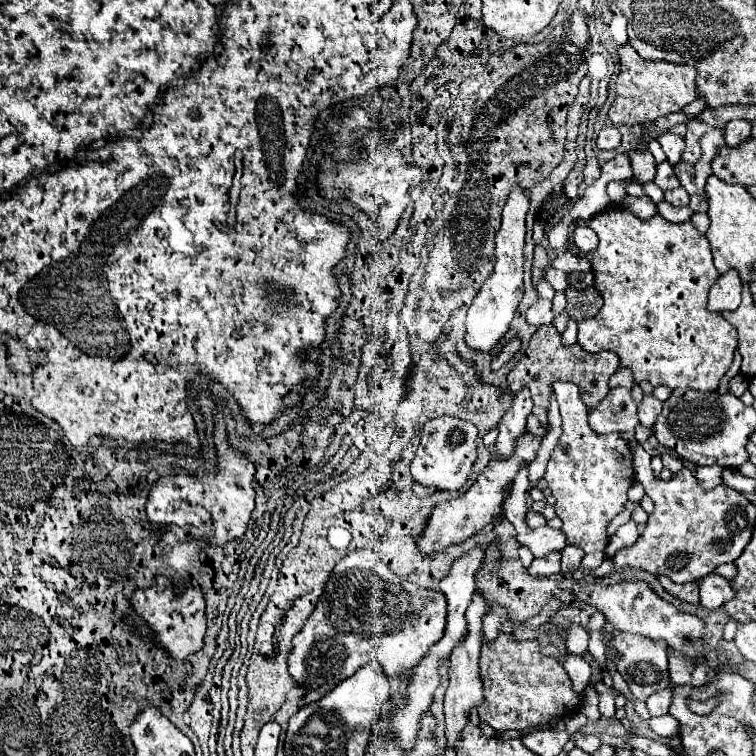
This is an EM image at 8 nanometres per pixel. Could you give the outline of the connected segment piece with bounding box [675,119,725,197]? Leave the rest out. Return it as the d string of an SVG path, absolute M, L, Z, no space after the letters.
M689 119L685 123L685 151L677 163L677 179L691 195L705 197L705 181L711 175L709 161L717 153L719 145L725 145L723 129L715 129L699 119Z

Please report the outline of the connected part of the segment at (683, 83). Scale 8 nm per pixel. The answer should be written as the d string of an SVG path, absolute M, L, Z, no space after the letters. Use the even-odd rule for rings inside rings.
M629 43L619 47L617 53L621 63L621 73L617 75L617 89L615 89L617 93L609 109L609 119L615 125L653 123L657 117L681 111L681 107L697 99L695 91L697 71L693 67L675 65L669 61L647 61Z

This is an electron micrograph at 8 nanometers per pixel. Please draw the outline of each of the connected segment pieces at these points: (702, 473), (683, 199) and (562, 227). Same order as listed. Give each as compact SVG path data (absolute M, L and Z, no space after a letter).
M717 465L697 467L695 477L703 489L713 489L715 485L721 485L721 471L723 471L723 467L717 467Z
M681 187L669 189L669 191L665 191L665 201L675 205L675 207L683 207L683 205L689 203L689 193L685 189L681 189Z
M563 219L559 225L555 225L547 237L549 237L549 249L565 249L565 245L569 243L569 219Z

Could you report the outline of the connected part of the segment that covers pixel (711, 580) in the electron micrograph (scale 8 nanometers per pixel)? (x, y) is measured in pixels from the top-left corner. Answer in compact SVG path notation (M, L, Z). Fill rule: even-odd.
M707 573L699 581L699 605L705 609L719 609L729 599L733 599L735 589L731 587L731 579L725 579L717 573Z

